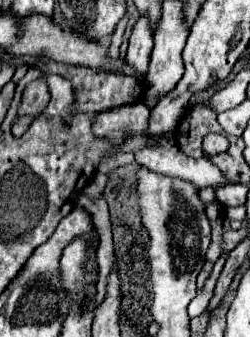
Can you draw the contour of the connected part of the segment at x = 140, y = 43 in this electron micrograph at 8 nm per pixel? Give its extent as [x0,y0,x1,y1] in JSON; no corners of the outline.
[128,18,152,78]

